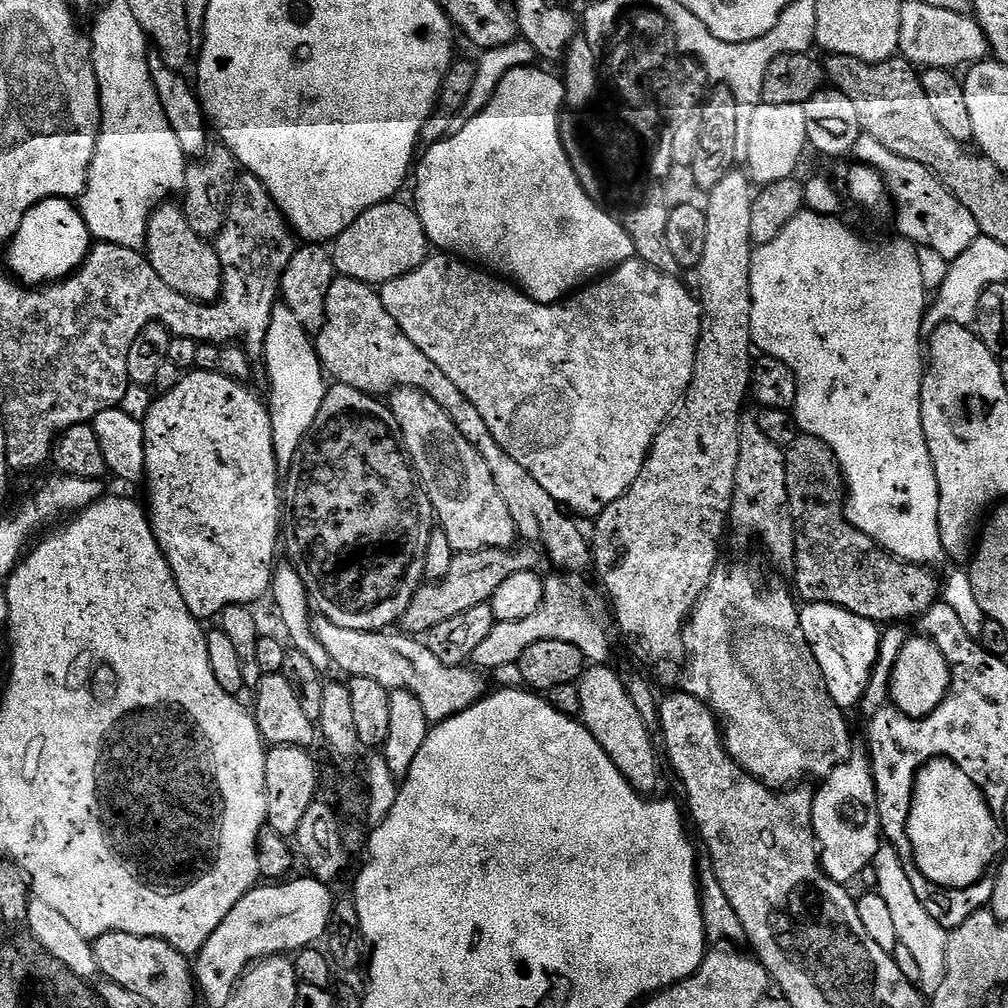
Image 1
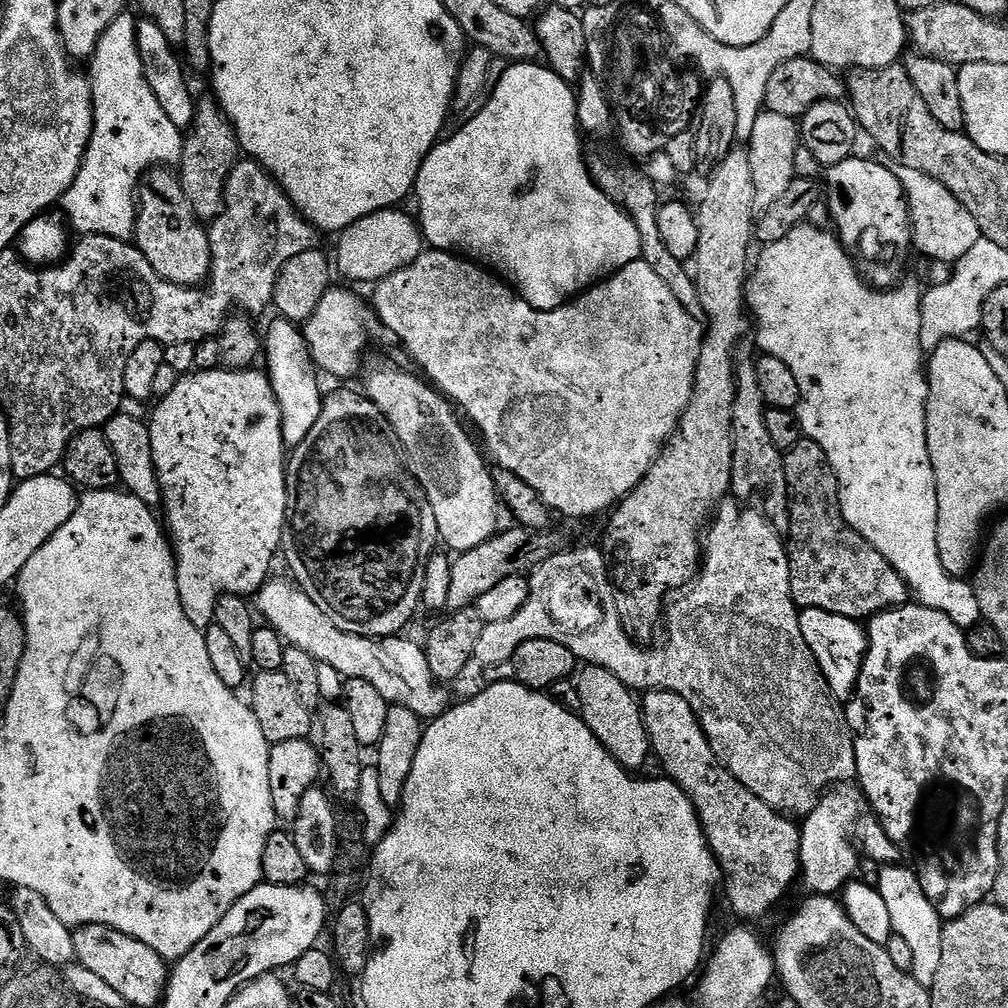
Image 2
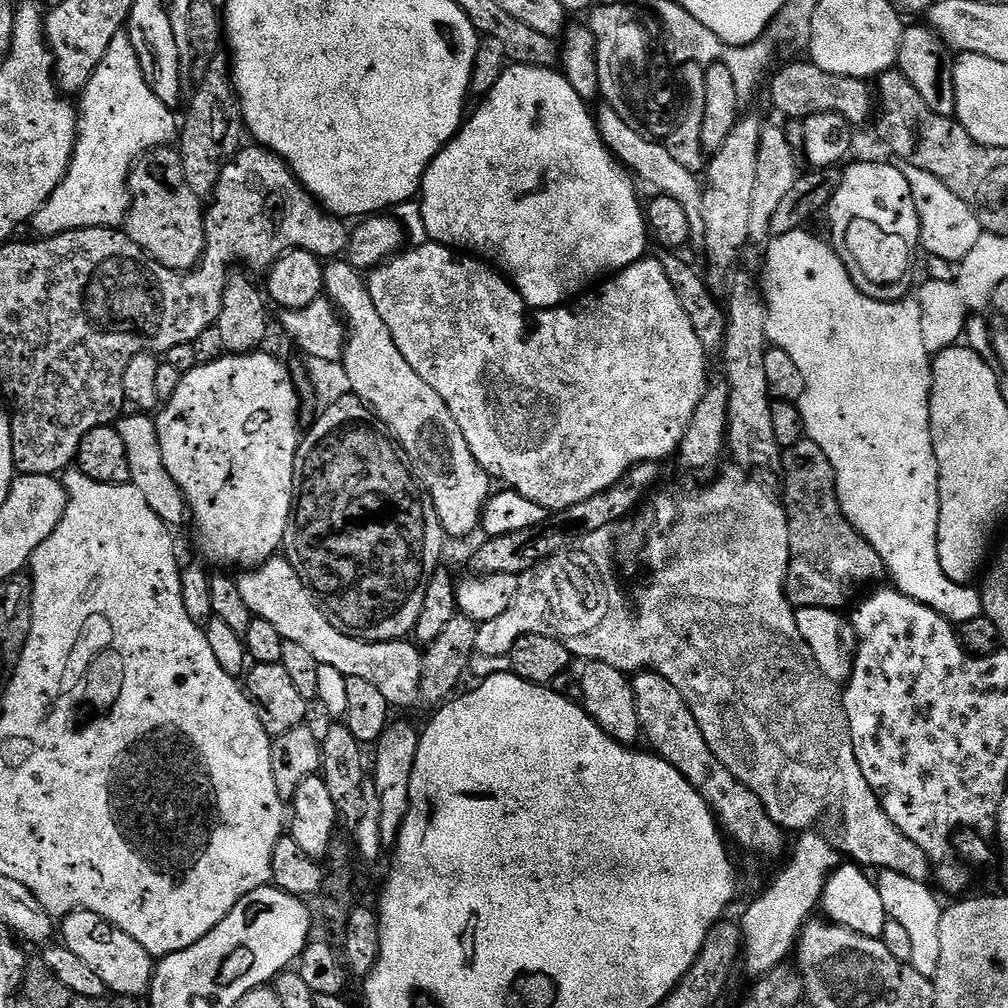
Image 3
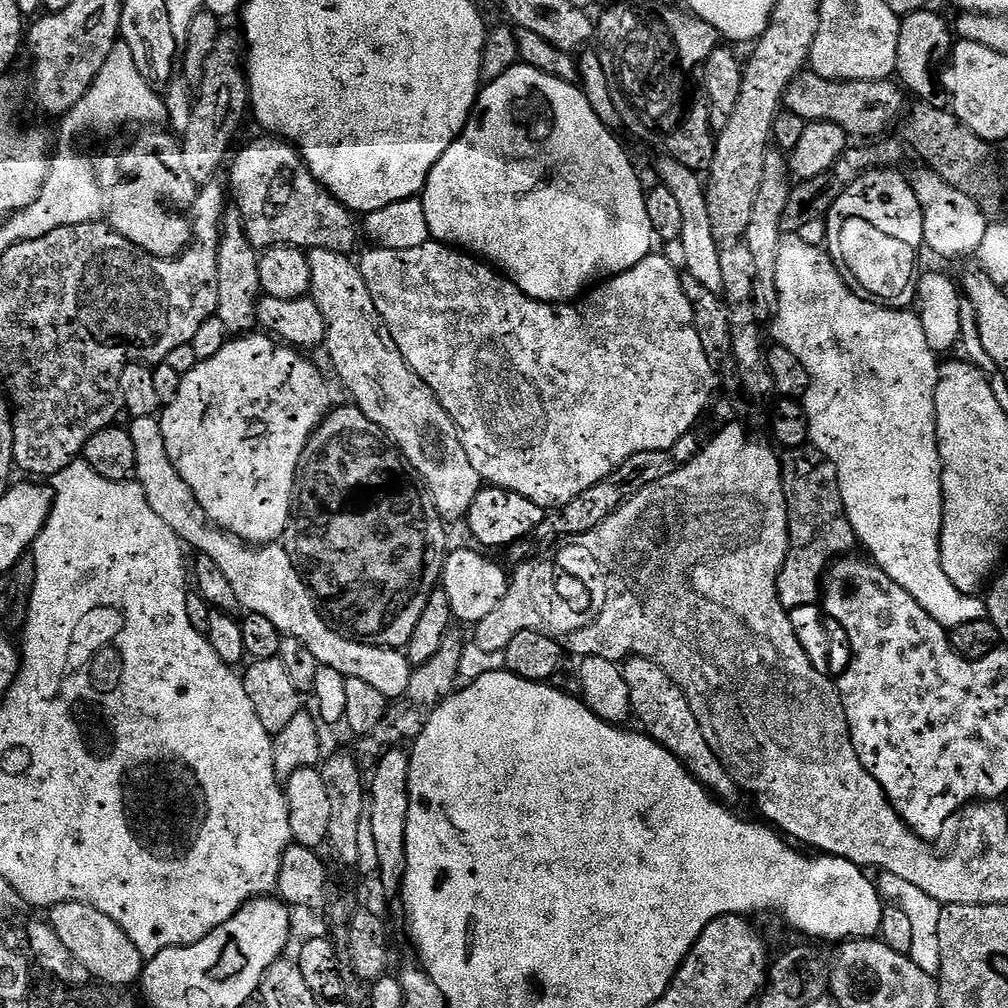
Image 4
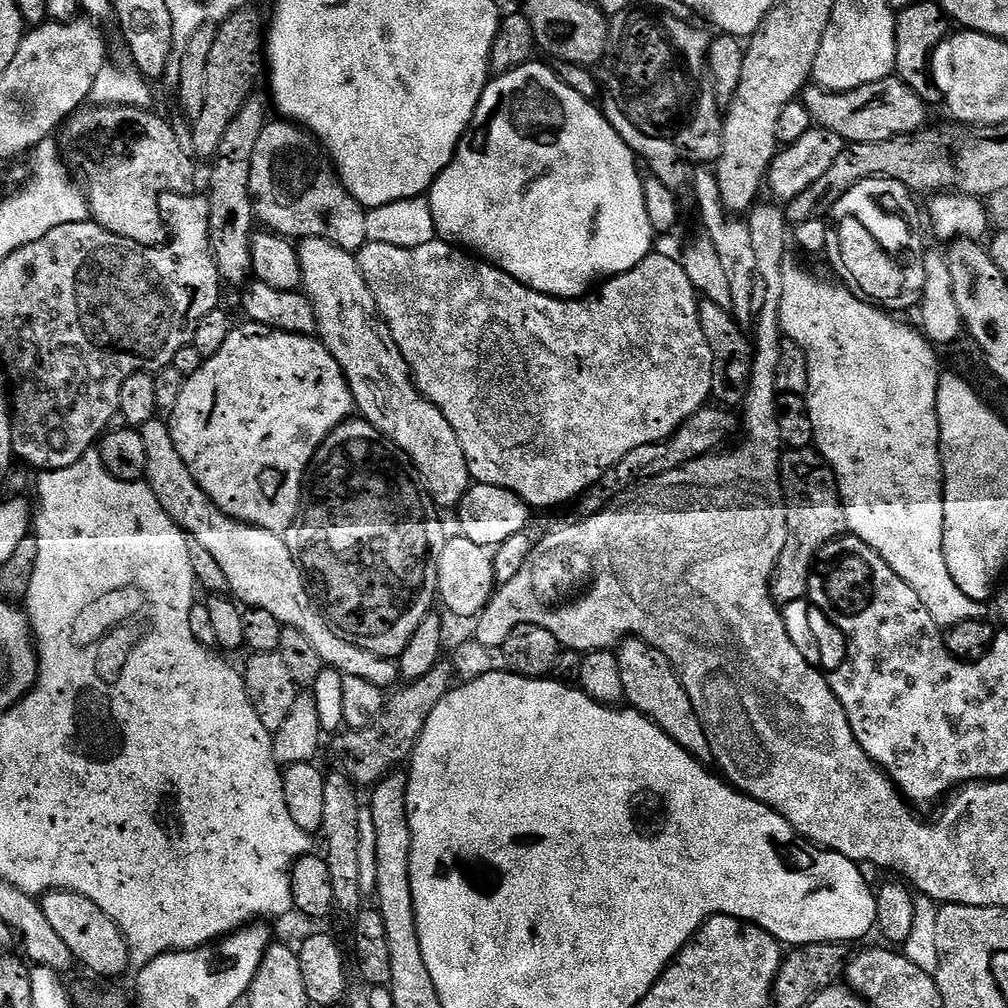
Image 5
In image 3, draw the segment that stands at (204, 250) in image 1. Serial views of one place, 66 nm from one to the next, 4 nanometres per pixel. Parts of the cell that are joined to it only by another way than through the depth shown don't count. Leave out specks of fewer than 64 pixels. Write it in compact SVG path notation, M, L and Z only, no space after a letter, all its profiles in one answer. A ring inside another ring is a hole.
M165 146L153 148L145 152L132 166L132 173L128 175L128 219L126 231L130 239L144 250L152 260L157 260L175 272L191 272L200 263L204 253L204 214L201 197L190 190L186 182L186 174L182 170L180 153L175 147Z

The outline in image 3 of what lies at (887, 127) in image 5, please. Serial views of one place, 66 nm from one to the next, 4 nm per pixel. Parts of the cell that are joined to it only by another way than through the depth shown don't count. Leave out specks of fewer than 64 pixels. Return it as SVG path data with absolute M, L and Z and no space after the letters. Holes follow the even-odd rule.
M788 64L772 78L772 104L788 120L801 122L814 114L837 112L846 122L859 126L873 119L874 92L868 80L853 76L835 76L822 70L817 64Z

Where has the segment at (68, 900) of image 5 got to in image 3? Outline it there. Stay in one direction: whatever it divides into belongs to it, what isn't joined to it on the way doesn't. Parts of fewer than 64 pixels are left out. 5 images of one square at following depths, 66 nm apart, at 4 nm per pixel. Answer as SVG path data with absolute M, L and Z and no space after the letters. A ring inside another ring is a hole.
M79 910L69 911L63 917L58 932L64 935L63 945L78 954L98 978L102 978L105 989L109 993L117 996L131 996L140 998L147 993L154 971L154 957L150 955L130 934L118 930L108 920L103 920L98 914L93 912L82 912Z

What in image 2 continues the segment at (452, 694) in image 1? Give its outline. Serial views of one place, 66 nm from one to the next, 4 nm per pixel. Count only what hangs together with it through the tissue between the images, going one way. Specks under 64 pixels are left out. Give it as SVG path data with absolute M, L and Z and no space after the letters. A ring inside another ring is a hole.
M269 578L264 587L255 593L254 608L268 619L265 620L267 627L273 628L285 645L306 650L306 654L313 656L317 664L341 672L341 677L360 678L377 687L388 703L404 706L406 710L418 714L421 721L431 722L448 711L450 699L444 689L447 687L441 686L434 674L430 674L430 664L426 662L426 654L419 643L403 640L405 637L400 634L373 638L338 630L338 626L334 626L334 622L330 622L330 618L326 618L314 602L310 602L300 585L288 578Z

